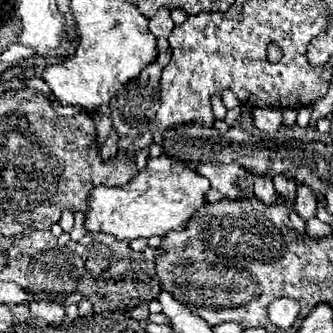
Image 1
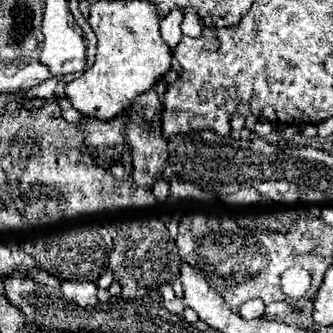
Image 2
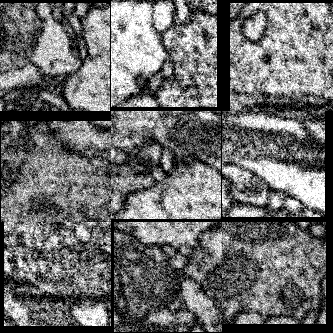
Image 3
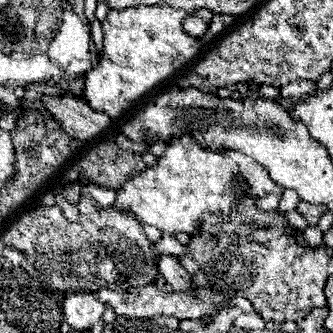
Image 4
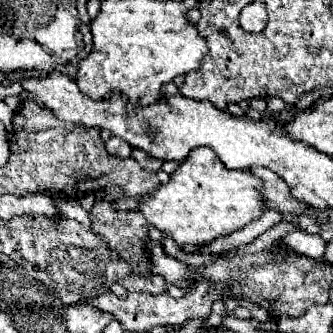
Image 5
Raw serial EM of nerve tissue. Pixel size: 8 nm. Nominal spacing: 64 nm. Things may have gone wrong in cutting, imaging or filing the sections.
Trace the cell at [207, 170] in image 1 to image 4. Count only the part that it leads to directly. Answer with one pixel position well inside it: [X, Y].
[257, 178]

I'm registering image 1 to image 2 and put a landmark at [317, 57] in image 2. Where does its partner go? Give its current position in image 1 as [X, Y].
[301, 50]

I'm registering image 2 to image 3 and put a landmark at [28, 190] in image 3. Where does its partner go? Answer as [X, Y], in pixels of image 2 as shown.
[30, 193]

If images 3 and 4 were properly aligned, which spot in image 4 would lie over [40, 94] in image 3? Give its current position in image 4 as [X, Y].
[57, 91]

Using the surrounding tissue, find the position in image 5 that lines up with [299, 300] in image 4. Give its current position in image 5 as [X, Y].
[302, 303]

